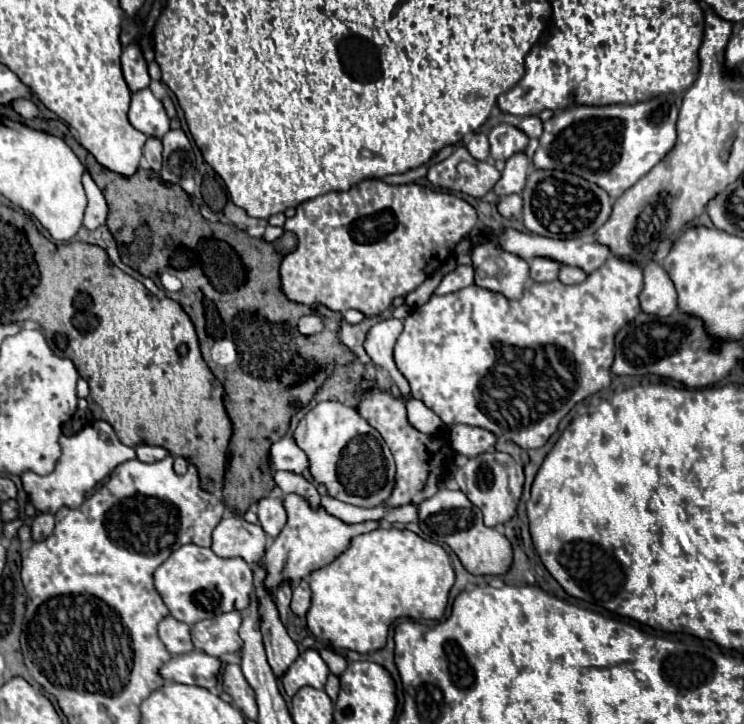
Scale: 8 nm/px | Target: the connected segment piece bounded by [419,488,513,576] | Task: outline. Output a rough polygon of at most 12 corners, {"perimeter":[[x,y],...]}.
{"perimeter":[[461,490],[419,506],[419,528],[471,574],[505,574],[507,538]]}

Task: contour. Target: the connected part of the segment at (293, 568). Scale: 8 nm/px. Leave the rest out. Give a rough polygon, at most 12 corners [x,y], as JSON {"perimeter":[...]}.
{"perimeter":[[297,494],[267,548],[263,586],[275,596],[331,564],[351,538],[379,522],[347,526]]}

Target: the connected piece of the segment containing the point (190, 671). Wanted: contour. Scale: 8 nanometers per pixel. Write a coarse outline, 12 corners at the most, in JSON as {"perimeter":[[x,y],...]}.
{"perimeter":[[203,652],[171,658],[161,676],[215,688],[221,660]]}

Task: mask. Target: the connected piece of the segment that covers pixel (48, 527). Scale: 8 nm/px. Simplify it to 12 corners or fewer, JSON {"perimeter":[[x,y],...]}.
{"perimeter":[[37,514],[31,524],[33,540],[43,540],[53,532],[55,516]]}

